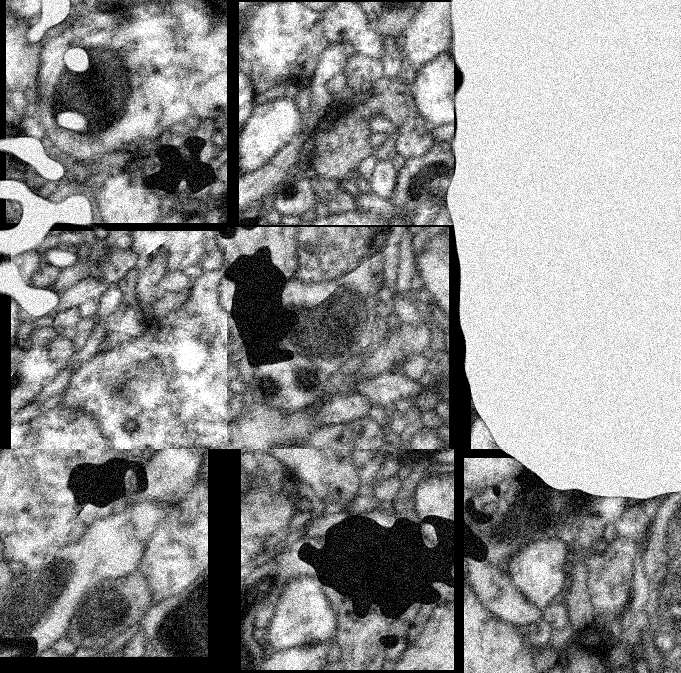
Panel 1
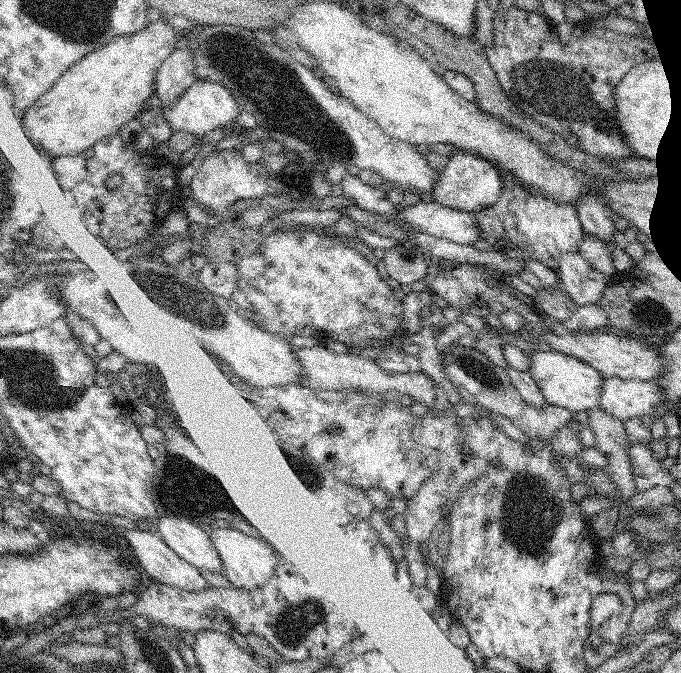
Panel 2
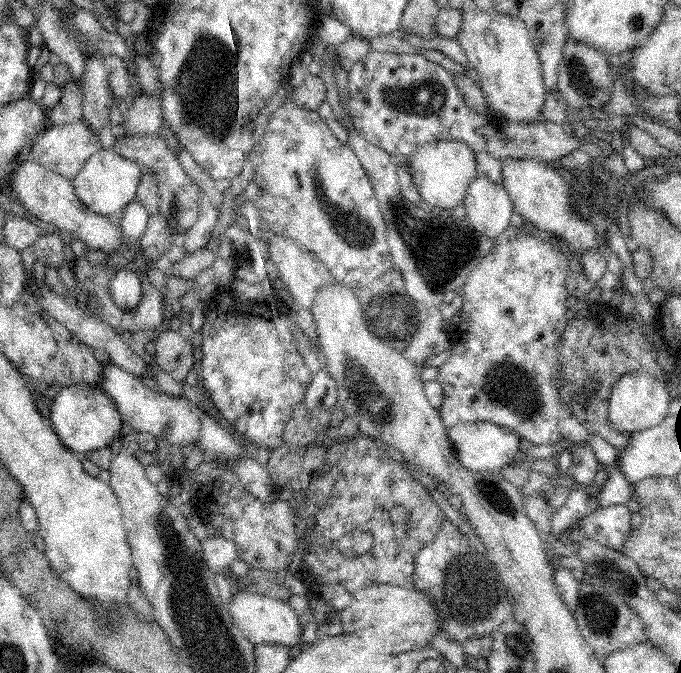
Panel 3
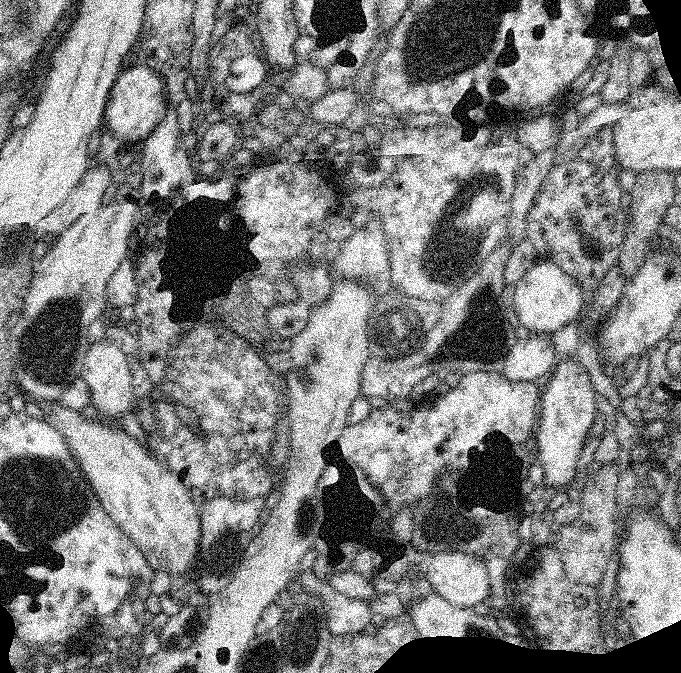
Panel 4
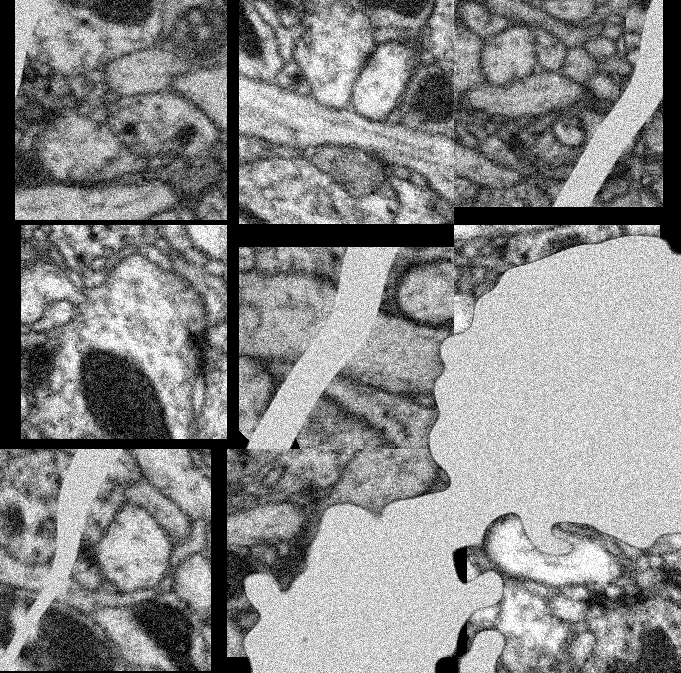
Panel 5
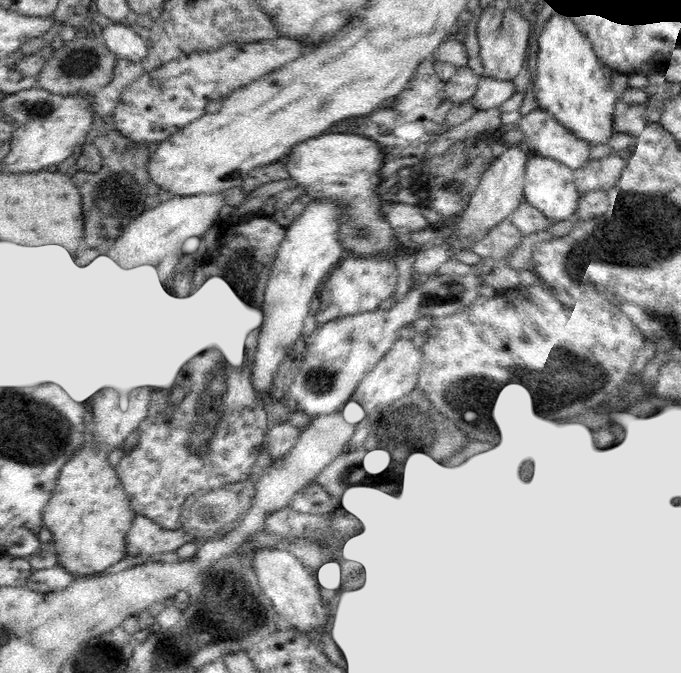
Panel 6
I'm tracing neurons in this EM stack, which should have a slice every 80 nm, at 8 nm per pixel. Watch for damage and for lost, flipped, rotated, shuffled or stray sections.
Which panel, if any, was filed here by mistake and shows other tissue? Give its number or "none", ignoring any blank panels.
none

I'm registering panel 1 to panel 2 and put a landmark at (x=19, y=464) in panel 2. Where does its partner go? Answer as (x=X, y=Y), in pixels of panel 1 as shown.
(x=177, y=140)

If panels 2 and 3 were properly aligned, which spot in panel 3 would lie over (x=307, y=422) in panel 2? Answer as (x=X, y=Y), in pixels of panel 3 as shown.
(x=364, y=250)

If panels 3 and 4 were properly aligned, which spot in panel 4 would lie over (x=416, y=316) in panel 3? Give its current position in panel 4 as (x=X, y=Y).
(x=410, y=356)

